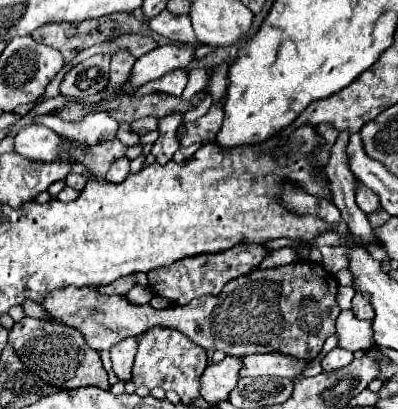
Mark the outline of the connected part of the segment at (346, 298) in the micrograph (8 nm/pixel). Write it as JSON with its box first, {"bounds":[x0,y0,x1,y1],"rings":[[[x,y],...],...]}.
{"bounds":[337,286,355,310],"rings":[[[339,286],[337,293],[337,303],[341,310],[351,309],[352,298],[355,295],[355,290],[352,286]]]}

